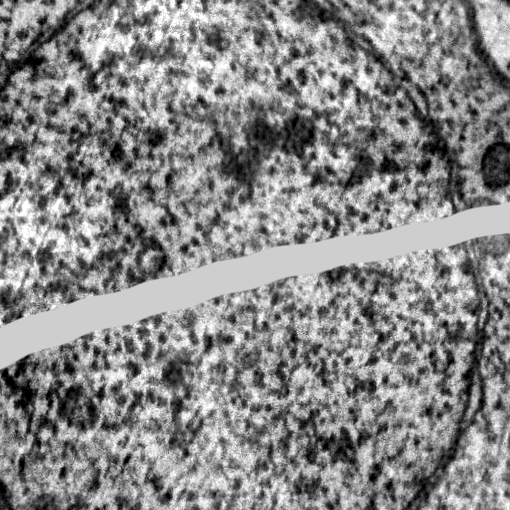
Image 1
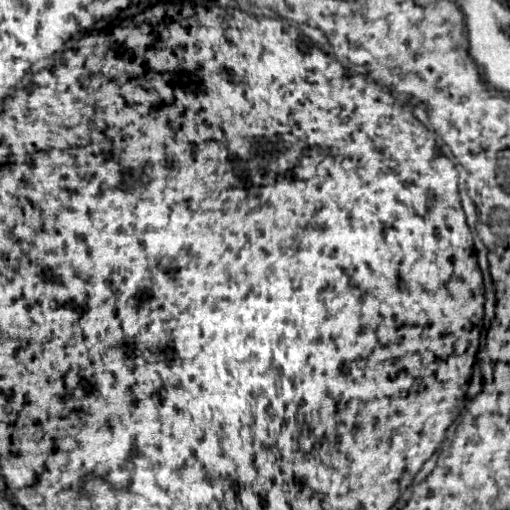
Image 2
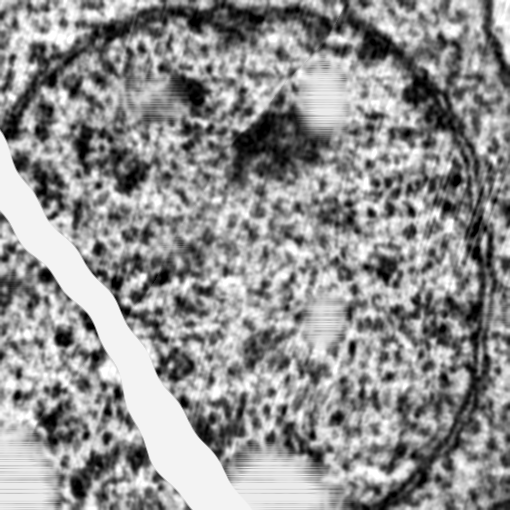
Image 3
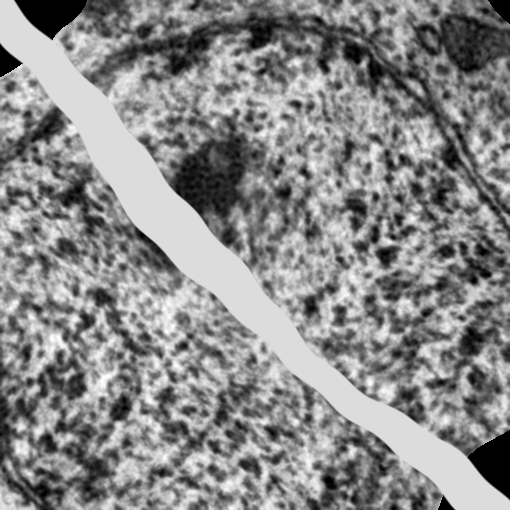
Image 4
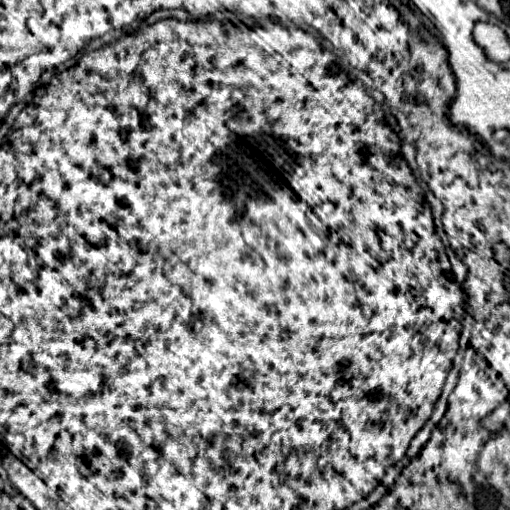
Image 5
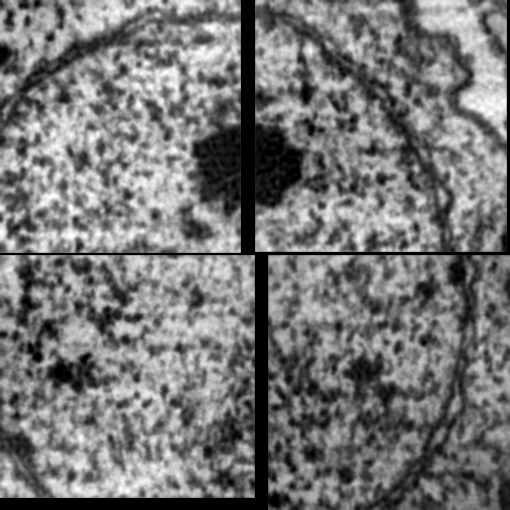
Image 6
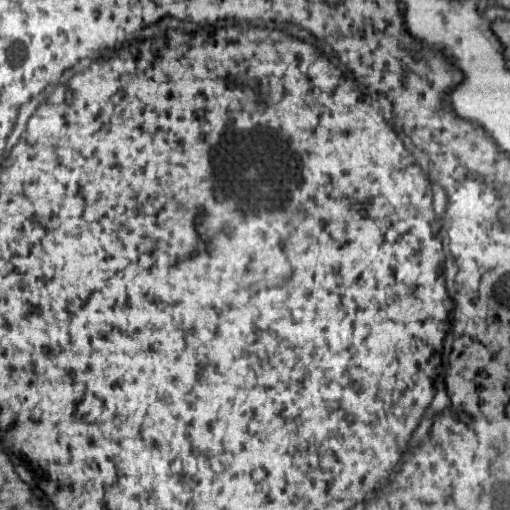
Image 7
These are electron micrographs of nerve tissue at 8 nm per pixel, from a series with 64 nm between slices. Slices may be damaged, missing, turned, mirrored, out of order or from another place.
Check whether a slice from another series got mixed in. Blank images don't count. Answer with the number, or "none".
none

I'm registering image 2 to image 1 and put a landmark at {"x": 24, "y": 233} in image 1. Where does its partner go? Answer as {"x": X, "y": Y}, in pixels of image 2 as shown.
{"x": 26, "y": 253}

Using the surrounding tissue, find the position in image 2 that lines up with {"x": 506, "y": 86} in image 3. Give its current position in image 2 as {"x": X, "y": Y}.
{"x": 486, "y": 103}

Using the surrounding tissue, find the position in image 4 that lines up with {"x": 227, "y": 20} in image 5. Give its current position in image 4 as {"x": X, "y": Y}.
{"x": 42, "y": 131}

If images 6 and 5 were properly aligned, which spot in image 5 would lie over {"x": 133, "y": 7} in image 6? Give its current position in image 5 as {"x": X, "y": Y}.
{"x": 143, "y": 8}

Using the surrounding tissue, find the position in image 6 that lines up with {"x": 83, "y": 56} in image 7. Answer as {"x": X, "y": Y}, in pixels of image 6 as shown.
{"x": 69, "y": 54}

